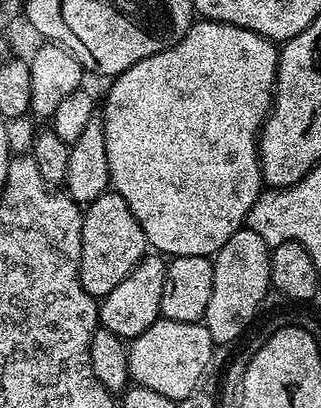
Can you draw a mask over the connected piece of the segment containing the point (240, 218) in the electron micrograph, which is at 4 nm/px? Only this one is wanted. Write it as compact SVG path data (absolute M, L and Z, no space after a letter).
M199 19L190 25L188 34L176 42L168 50L160 54L152 54L152 58L144 58L136 62L128 70L113 77L110 89L106 92L106 105L101 105L100 119L104 126L104 146L108 148L108 170L110 171L110 188L128 202L128 210L140 222L140 230L144 230L147 245L155 253L166 258L176 256L209 256L213 257L222 249L224 242L232 238L246 222L248 210L256 202L256 198L264 191L262 167L258 161L258 137L260 129L266 123L274 103L274 83L278 80L278 53L275 41L265 40L252 30L244 30L240 26L221 24L215 20Z

